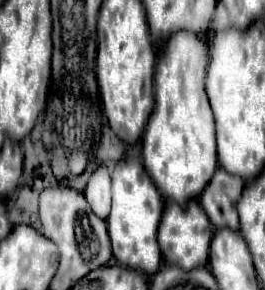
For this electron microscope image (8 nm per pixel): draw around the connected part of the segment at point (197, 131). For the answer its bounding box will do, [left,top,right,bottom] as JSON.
[143,33,219,205]

